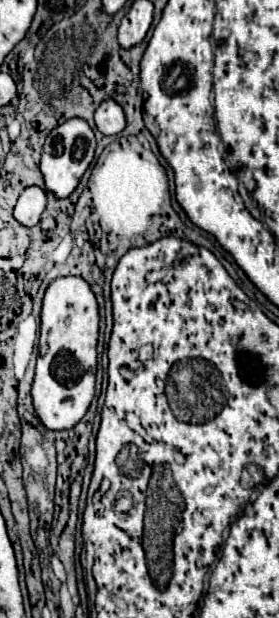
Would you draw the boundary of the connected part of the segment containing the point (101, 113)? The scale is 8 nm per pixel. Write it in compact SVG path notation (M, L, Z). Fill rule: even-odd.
M108 100L108 102L102 102L94 114L94 122L96 122L96 128L104 134L104 136L114 136L114 134L120 134L126 126L126 120L124 120L124 112L120 108L120 104L116 104L114 100Z

